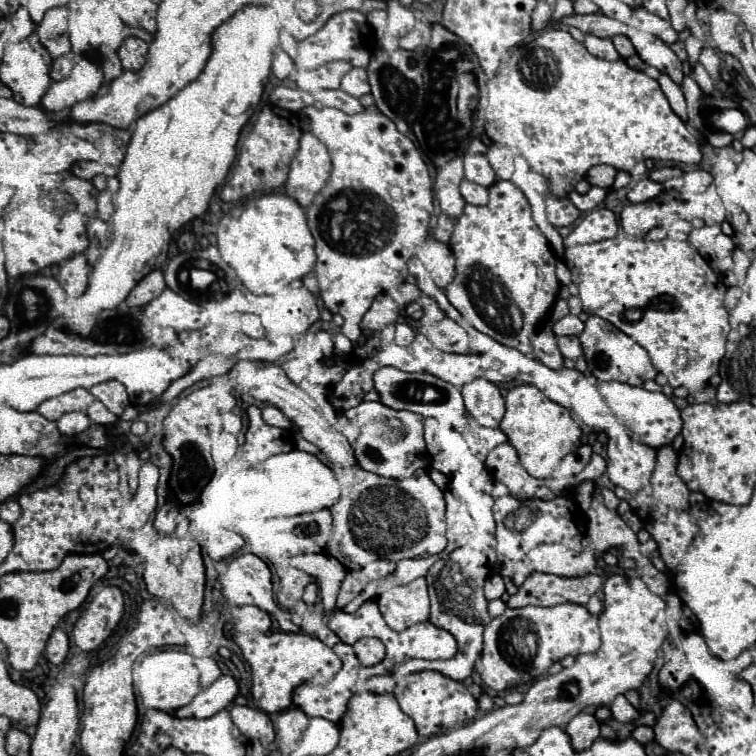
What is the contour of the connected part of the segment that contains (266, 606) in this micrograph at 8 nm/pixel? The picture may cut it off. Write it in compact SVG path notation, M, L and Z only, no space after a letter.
M240 553L226 567L222 579L222 595L230 605L256 605L270 615L278 611L272 593L272 573L254 553Z

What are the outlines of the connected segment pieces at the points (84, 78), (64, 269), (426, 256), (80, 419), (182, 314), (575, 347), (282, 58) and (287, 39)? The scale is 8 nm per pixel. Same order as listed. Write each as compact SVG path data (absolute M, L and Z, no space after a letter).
M78 57L70 77L52 83L46 95L42 97L40 107L44 107L44 111L48 113L70 109L74 103L84 101L86 97L92 97L102 83L104 83L102 67L88 59Z
M80 253L80 255L68 259L60 267L58 283L62 285L62 289L66 289L68 297L80 297L86 291L88 275L90 275L90 267L86 263L86 257Z
M434 241L428 249L420 253L420 261L430 271L434 283L444 289L454 279L454 255L450 253L450 247Z
M64 413L58 421L56 421L58 429L62 435L66 437L74 437L74 435L80 435L82 431L86 431L90 427L90 419L86 413Z
M168 287L144 307L144 313L152 323L160 327L172 327L176 331L194 331L206 325L206 319L202 319L202 307Z
M558 337L558 347L566 359L578 359L582 355L582 345L578 337Z
M278 49L276 53L274 53L274 61L272 61L272 73L282 81L282 79L286 79L288 77L288 73L292 71L292 67L294 67L294 61L282 51L282 49Z
M282 33L282 37L280 37L280 47L290 55L290 57L296 57L296 39L290 35L290 33Z

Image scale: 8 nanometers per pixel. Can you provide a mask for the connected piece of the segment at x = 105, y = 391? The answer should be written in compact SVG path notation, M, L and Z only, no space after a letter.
M106 381L106 383L98 383L90 389L90 393L104 403L106 409L110 409L114 415L122 415L122 411L128 407L128 395L122 383L118 381Z

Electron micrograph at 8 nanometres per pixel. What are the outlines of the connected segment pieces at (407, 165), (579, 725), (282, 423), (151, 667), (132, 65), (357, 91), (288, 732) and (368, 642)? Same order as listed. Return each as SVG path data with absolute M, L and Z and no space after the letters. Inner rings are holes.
M306 107L300 115L310 119L310 131L330 149L332 173L326 187L316 195L312 205L306 209L308 227L316 239L316 279L320 285L320 297L330 313L344 317L340 331L356 345L360 339L360 321L370 309L376 295L390 287L404 283L408 277L406 261L416 253L418 245L424 243L428 235L428 223L434 209L432 181L428 175L428 164L422 153L406 135L402 135L396 125L382 115L376 107L368 107L362 113L346 115L334 107ZM392 187L402 189L402 199L392 199Z
M578 713L566 727L566 735L570 737L574 751L586 751L600 737L600 725L594 715Z
M266 407L262 411L262 419L268 423L268 425L274 425L274 427L290 427L290 421L284 417L284 413L276 407Z
M164 649L142 657L142 661L134 671L134 689L142 697L142 703L148 709L170 713L176 711L178 707L188 705L202 689L210 687L220 675L222 671L218 669L214 659L192 657L186 651L178 651L178 649Z
M126 37L122 47L118 49L122 67L130 71L138 71L146 63L146 55L148 55L148 43L144 43L138 37Z
M354 67L350 73L346 73L346 77L342 79L340 89L352 97L362 97L366 93L370 93L370 85L368 85L368 77L366 77L366 69Z
M290 707L282 713L278 713L278 719L274 723L276 739L280 743L286 743L286 745L296 743L302 737L308 721L310 721L308 715L302 713L302 709L298 709L298 707Z
M358 639L352 647L354 647L354 653L360 659L360 663L366 667L380 663L386 655L386 649L380 639Z

